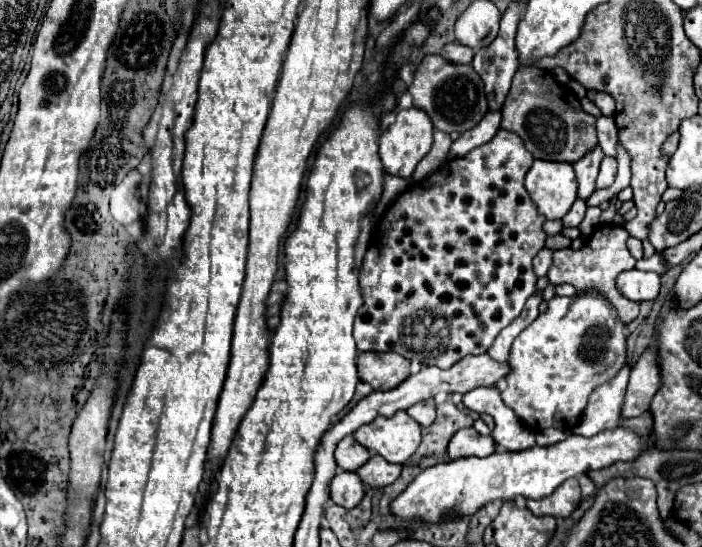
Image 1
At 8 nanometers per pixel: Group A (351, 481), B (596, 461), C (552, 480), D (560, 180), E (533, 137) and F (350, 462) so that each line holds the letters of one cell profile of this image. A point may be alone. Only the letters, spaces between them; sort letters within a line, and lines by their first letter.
A
B C
D
E
F

